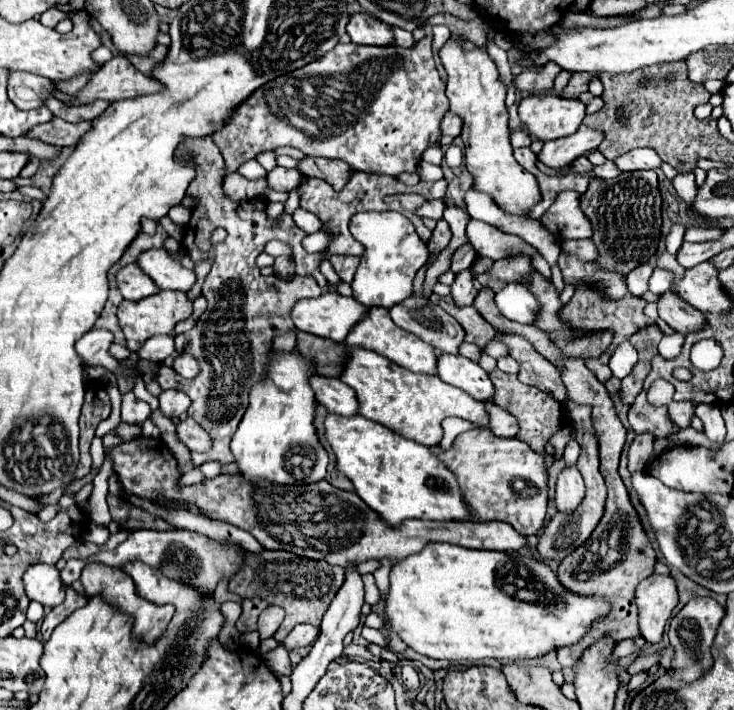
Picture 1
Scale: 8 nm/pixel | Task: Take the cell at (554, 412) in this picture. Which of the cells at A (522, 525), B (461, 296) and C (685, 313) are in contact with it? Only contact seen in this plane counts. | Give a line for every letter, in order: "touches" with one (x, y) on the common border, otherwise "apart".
A: touches (534, 450)
B: apart
C: apart

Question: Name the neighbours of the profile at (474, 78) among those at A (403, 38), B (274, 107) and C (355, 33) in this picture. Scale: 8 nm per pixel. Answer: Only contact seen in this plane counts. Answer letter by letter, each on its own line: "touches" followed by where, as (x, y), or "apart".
A: apart
B: touches (446, 96)
C: apart

